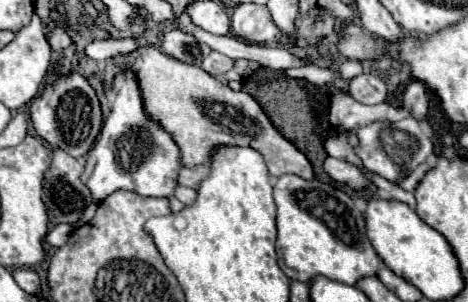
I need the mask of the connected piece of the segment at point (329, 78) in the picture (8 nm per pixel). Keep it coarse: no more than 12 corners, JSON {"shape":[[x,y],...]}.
{"shape":[[313,64],[285,70],[285,76],[305,78],[315,86],[329,86],[335,72]]}

